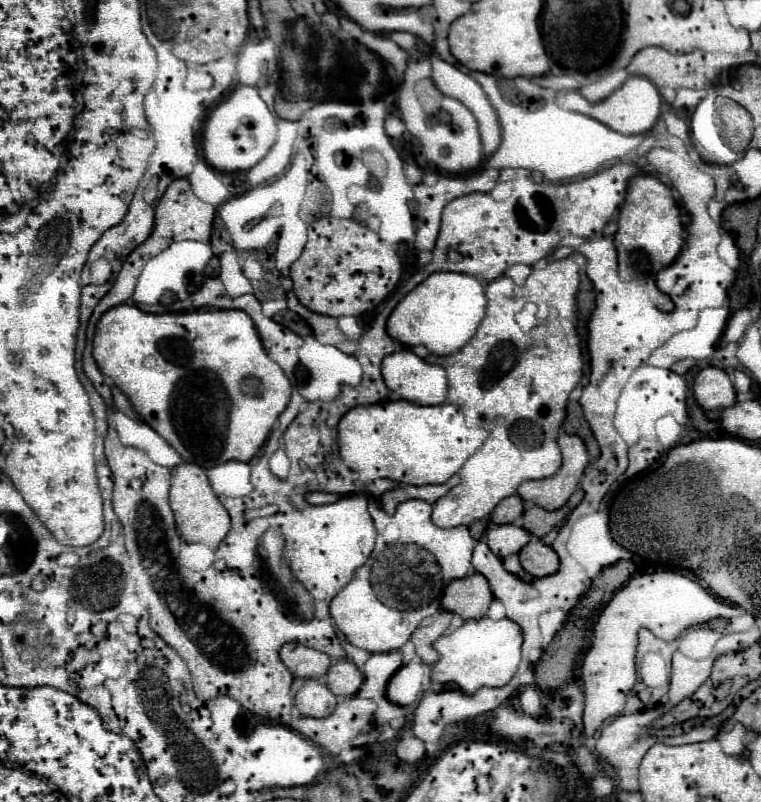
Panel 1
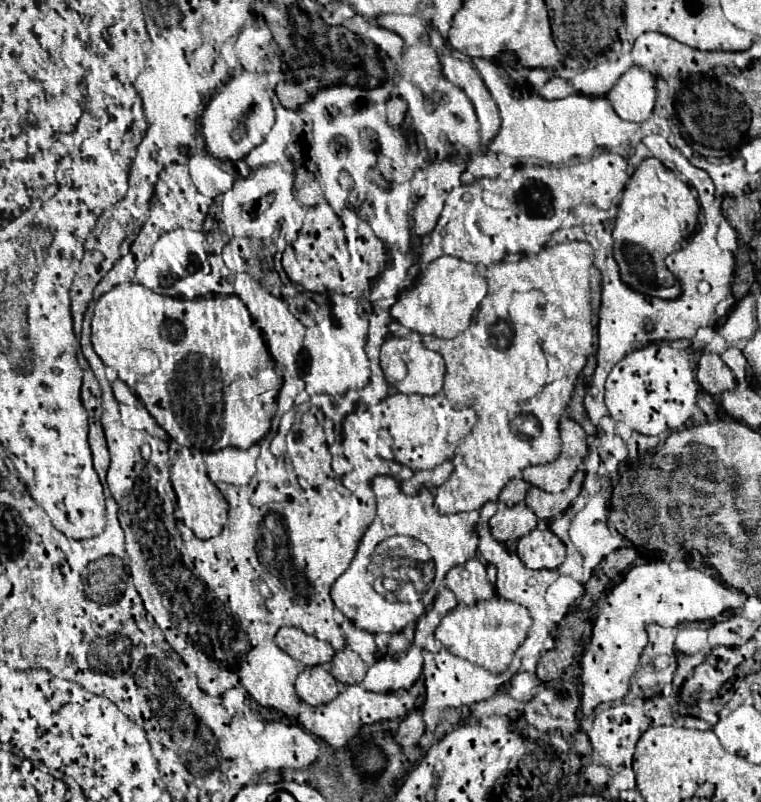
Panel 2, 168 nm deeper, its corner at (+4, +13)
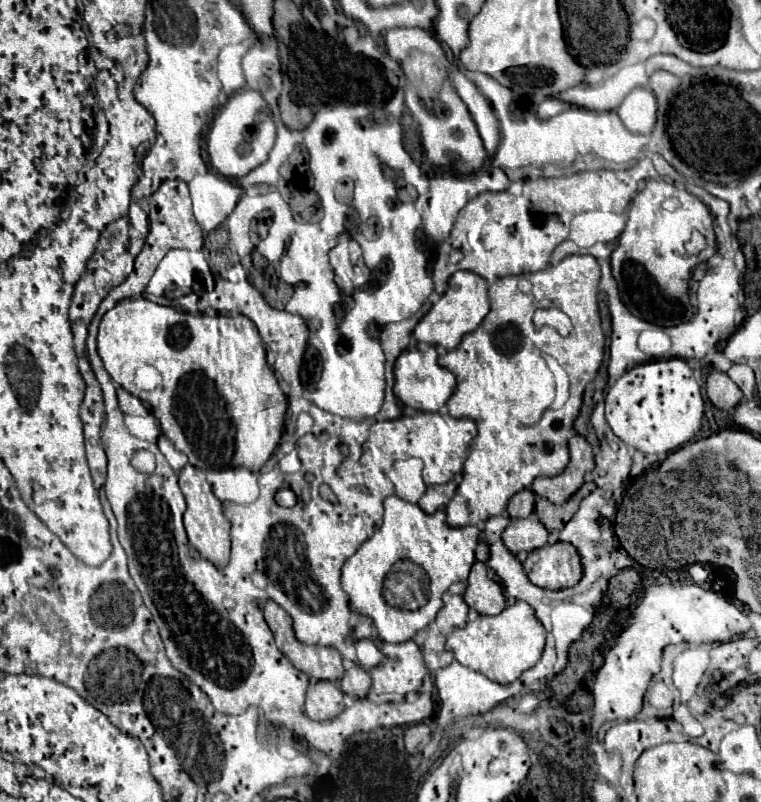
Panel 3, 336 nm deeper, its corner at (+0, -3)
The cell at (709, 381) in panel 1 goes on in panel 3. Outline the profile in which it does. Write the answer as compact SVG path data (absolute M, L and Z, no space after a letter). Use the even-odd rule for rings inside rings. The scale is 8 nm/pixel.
M713 370L707 376L707 396L713 402L713 406L721 410L733 410L741 402L741 390L739 386L719 370Z

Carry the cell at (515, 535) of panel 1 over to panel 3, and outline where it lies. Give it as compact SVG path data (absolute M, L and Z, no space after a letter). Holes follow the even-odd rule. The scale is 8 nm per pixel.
M535 516L511 520L503 532L503 542L513 554L521 550L531 552L535 548L541 548L547 544L547 538L549 532L545 532L545 526Z

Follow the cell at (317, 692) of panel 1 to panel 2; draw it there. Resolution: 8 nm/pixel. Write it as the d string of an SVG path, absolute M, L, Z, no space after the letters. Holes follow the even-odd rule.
M305 666L295 678L295 692L305 704L321 706L337 696L337 682L321 666Z

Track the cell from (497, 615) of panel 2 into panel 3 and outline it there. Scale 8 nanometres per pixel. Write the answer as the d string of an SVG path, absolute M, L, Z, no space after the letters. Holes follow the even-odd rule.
M517 600L497 616L477 616L465 628L455 628L449 634L445 648L451 650L463 666L481 672L483 676L499 684L509 684L541 660L545 636L547 632L543 624L537 620L533 608Z

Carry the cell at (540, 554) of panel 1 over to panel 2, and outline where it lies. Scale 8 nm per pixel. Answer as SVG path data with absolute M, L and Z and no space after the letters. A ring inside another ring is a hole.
M535 528L517 542L517 556L531 570L553 570L565 560L565 546L555 532Z

